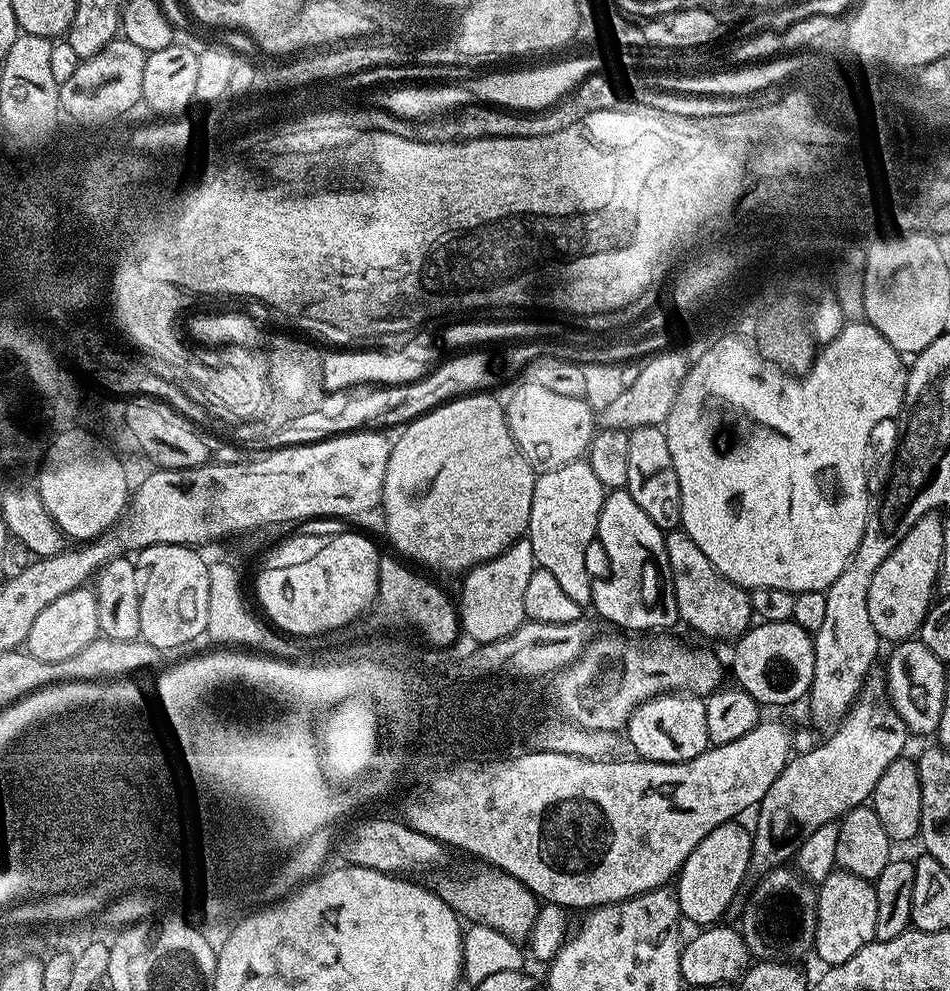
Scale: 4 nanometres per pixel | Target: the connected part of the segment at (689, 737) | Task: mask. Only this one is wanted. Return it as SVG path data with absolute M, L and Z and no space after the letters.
M686 691L667 692L652 697L633 710L627 722L626 737L631 751L639 759L667 764L688 764L710 746L706 734L704 700Z

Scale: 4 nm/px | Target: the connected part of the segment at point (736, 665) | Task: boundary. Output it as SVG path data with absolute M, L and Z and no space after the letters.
M787 620L786 622L756 622L749 627L748 631L743 636L739 637L735 641L736 653L732 656L732 670L730 666L730 672L736 675L735 683L739 687L745 688L750 695L756 699L756 703L761 706L767 706L767 704L792 704L795 700L803 701L808 695L808 690L812 686L812 679L814 678L814 636L813 633L802 630L802 626L798 626L794 621Z

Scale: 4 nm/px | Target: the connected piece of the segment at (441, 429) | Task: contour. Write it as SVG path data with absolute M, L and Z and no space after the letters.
M492 396L486 397L485 400L476 399L480 398L457 398L447 401L434 411L426 413L425 416L419 416L411 424L403 425L401 432L404 433L392 440L390 462L386 462L386 478L382 486L380 504L382 509L384 508L384 528L388 531L393 546L397 548L395 551L409 561L417 560L418 563L425 564L428 568L441 568L444 572L464 574L475 568L477 564L485 564L488 560L502 555L506 548L527 533L530 502L534 502L534 482L538 473L530 466L530 462L526 462L526 458L520 453L510 434L504 417L504 404L496 401Z

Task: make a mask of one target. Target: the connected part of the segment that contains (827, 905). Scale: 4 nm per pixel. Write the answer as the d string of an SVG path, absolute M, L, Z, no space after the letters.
M839 870L823 880L817 891L816 936L812 947L814 955L824 966L841 964L846 958L854 958L862 946L876 939L874 921L878 919L878 898L876 886L871 880L858 878L858 874Z

